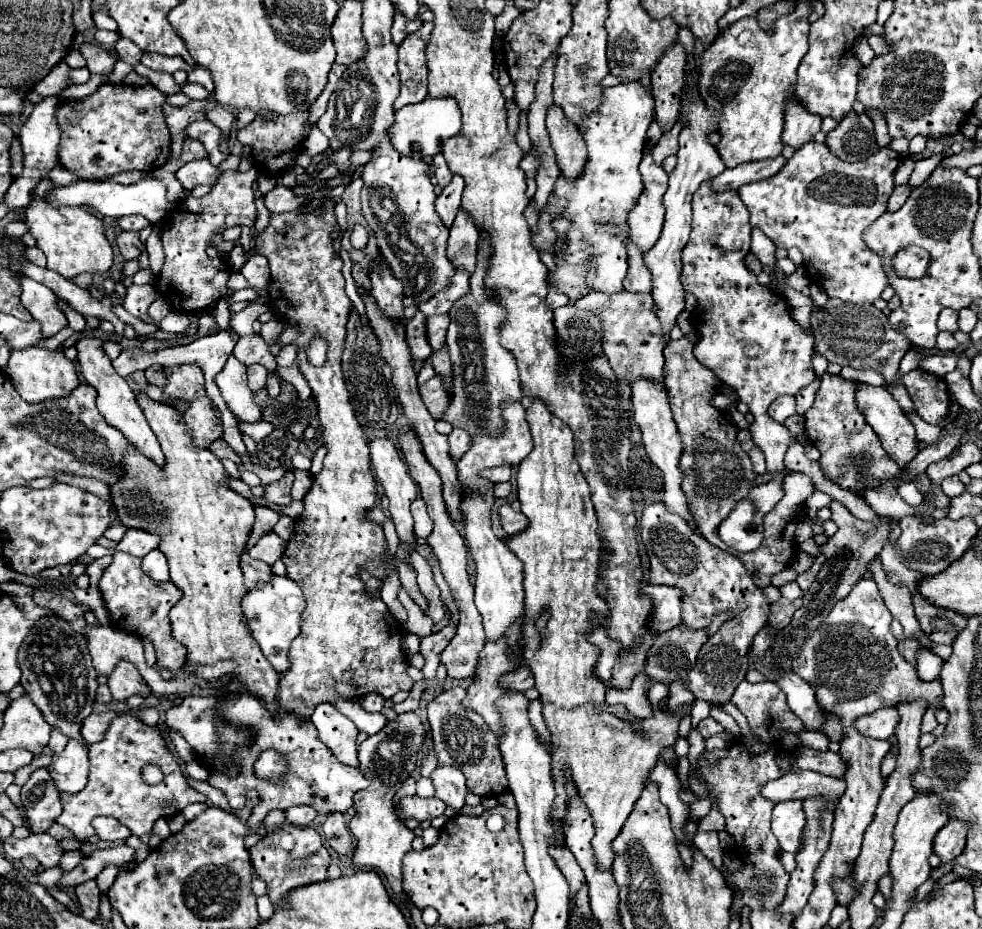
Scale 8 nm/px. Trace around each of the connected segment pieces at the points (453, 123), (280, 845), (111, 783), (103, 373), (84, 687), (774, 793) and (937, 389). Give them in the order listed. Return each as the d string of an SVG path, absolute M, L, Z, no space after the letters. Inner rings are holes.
M427 97L421 103L407 105L395 113L395 123L387 131L393 147L407 157L413 159L425 159L441 153L441 143L453 135L459 133L461 129L461 113L459 107L455 107L455 99L431 99Z
M283 825L275 833L267 835L263 841L259 841L253 849L249 849L253 867L257 867L259 877L267 883L267 895L275 905L283 905L285 893L293 891L295 887L319 883L327 879L327 867L329 867L329 851L323 847L321 835L313 827L295 827L295 825Z
M123 713L111 721L107 729L107 737L101 743L89 747L89 783L77 795L61 795L65 809L59 815L57 823L69 827L79 841L85 841L95 835L91 821L98 816L112 816L127 826L132 834L141 837L151 833L153 823L161 817L169 819L183 811L189 803L207 801L205 795L197 793L189 787L181 769L171 755L167 741L163 739L157 727L149 727L135 719L131 713ZM157 765L165 775L167 781L159 785L149 785L143 781L143 767Z
M91 335L81 337L81 339L77 341L77 345L75 345L77 351L79 351L77 361L79 361L79 367L81 367L81 373L83 373L85 381L87 381L91 387L97 389L97 409L103 413L105 421L107 421L111 427L119 429L119 431L129 439L129 445L131 445L131 447L135 447L141 455L149 457L157 467L163 467L163 463L165 463L163 451L161 451L161 447L159 447L159 441L157 441L155 433L151 431L151 427L149 427L149 423L147 423L147 419L145 419L143 409L141 409L139 403L137 403L135 393L131 391L131 387L127 385L127 381L113 369L111 361L109 361L109 357L105 355L105 351L103 351L101 345L103 345L101 339L91 337Z
M41 617L31 627L23 647L19 647L21 685L45 721L59 729L67 739L81 739L81 725L93 711L95 691L99 687L87 641L73 629L71 623L59 617Z
M799 771L799 773L787 773L781 779L769 781L763 787L763 797L771 799L773 803L787 801L787 799L807 799L815 795L839 799L843 795L845 783L843 779L819 775L815 771Z
M913 369L911 373L903 375L901 381L905 383L915 403L915 411L923 421L937 423L945 417L949 409L949 391L947 383L941 377L931 375L923 369Z

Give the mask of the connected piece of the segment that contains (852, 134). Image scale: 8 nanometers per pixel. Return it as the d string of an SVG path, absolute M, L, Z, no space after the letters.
M851 111L847 119L839 121L837 127L827 133L825 145L843 161L863 161L879 149L871 119L865 113L859 115L855 111Z

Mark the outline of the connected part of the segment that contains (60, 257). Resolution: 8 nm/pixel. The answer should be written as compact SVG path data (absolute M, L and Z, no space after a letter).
M45 177L43 181L39 181L39 185L37 185L35 191L33 191L33 201L31 201L31 205L27 207L27 211L25 211L25 215L27 215L25 223L29 225L29 233L37 239L37 247L39 247L39 249L45 253L45 257L47 257L47 269L59 273L61 277L65 277L65 279L69 279L69 281L75 279L75 277L81 275L81 273L91 273L91 275L95 275L95 273L107 273L107 271L111 269L111 265L113 265L113 249L111 249L109 241L105 239L101 219L97 219L95 215L91 215L91 211L89 211L87 207L51 207L51 205L43 199L43 195L45 195L49 189L53 189L53 185L51 185L51 181L49 181L47 177Z

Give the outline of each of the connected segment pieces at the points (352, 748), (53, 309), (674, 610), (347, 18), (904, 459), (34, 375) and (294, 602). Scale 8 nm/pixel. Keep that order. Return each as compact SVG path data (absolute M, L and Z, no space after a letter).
M321 703L315 707L311 721L319 731L319 739L333 751L333 755L341 763L349 767L359 767L357 743L355 743L359 729L351 719L341 715L333 705Z
M21 277L21 289L21 303L33 315L33 319L41 323L45 339L57 335L63 327L67 327L67 317L57 307L57 295L49 287L29 277Z
M645 585L643 593L653 599L653 615L649 621L649 627L653 633L669 631L677 625L681 625L681 601L683 591L679 587L665 587L665 585Z
M359 1L343 3L331 27L331 35L337 49L337 63L351 65L351 63L357 63L367 53L367 41L361 33L361 3Z
M857 383L857 407L865 413L867 423L875 429L875 433L879 435L879 439L883 443L883 449L891 455L891 459L895 459L895 463L899 467L907 467L907 463L911 463L911 457L915 457L919 453L917 435L915 435L915 427L901 413L893 395L885 387L871 387L865 383Z
M29 347L25 351L11 351L7 375L13 383L13 387L17 389L17 393L27 403L41 403L45 399L65 397L79 385L75 363L69 361L63 355L63 351L49 351L49 349L41 349L41 347Z
M277 575L271 577L269 585L257 591L249 591L243 599L243 613L253 631L253 637L259 643L265 657L269 659L269 663L279 673L287 671L289 667L287 653L295 635L299 635L299 619L301 619L303 607L305 607L305 599L303 599L303 593L299 591L299 585L289 577L277 577Z

